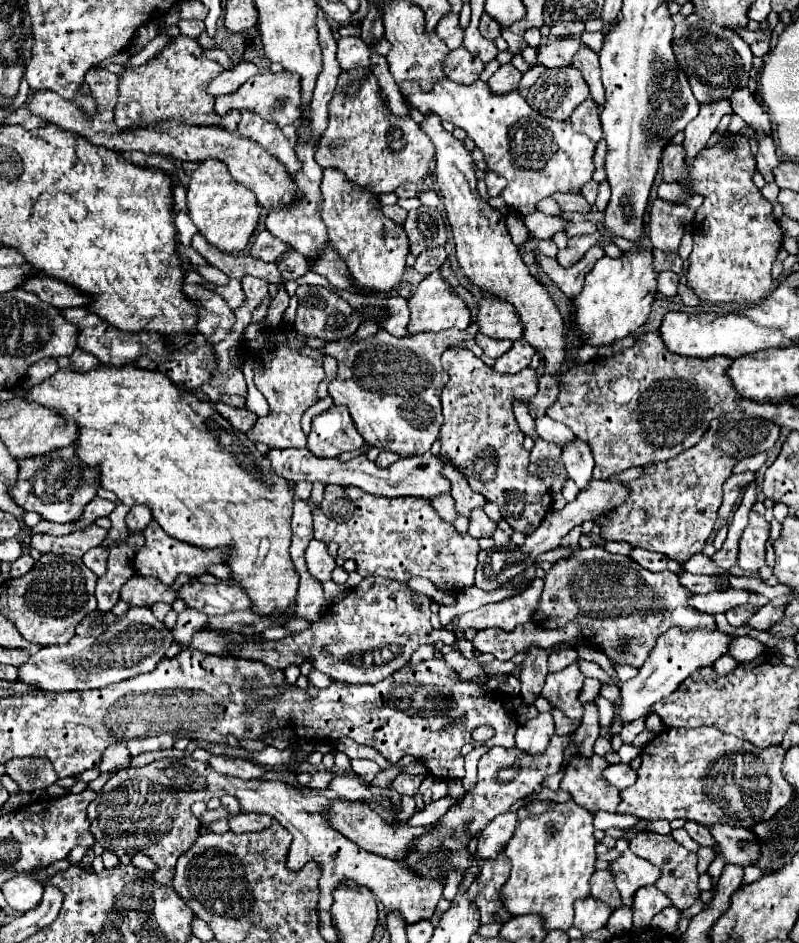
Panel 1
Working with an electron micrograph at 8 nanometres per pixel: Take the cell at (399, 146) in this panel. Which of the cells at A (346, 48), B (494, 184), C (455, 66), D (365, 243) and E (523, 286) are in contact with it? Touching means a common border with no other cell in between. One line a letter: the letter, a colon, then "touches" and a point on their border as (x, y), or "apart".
A: touches (355, 67)
B: apart
C: apart
D: touches (351, 180)
E: touches (429, 138)

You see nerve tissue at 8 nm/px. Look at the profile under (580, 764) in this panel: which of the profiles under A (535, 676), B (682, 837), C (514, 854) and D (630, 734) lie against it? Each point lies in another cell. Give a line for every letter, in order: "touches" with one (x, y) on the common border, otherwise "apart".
A: apart
B: apart
C: touches (581, 805)
D: apart

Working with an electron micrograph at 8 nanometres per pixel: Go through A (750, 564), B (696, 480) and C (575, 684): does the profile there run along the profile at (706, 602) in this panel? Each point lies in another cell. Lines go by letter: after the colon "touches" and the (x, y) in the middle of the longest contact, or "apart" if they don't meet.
A: apart
B: apart
C: apart

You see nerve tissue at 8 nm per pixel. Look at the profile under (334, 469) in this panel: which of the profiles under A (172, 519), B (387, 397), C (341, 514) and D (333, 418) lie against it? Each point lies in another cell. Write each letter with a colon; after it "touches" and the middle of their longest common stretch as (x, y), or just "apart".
A: touches (273, 471)
B: touches (415, 455)
C: touches (335, 484)
D: touches (318, 456)

